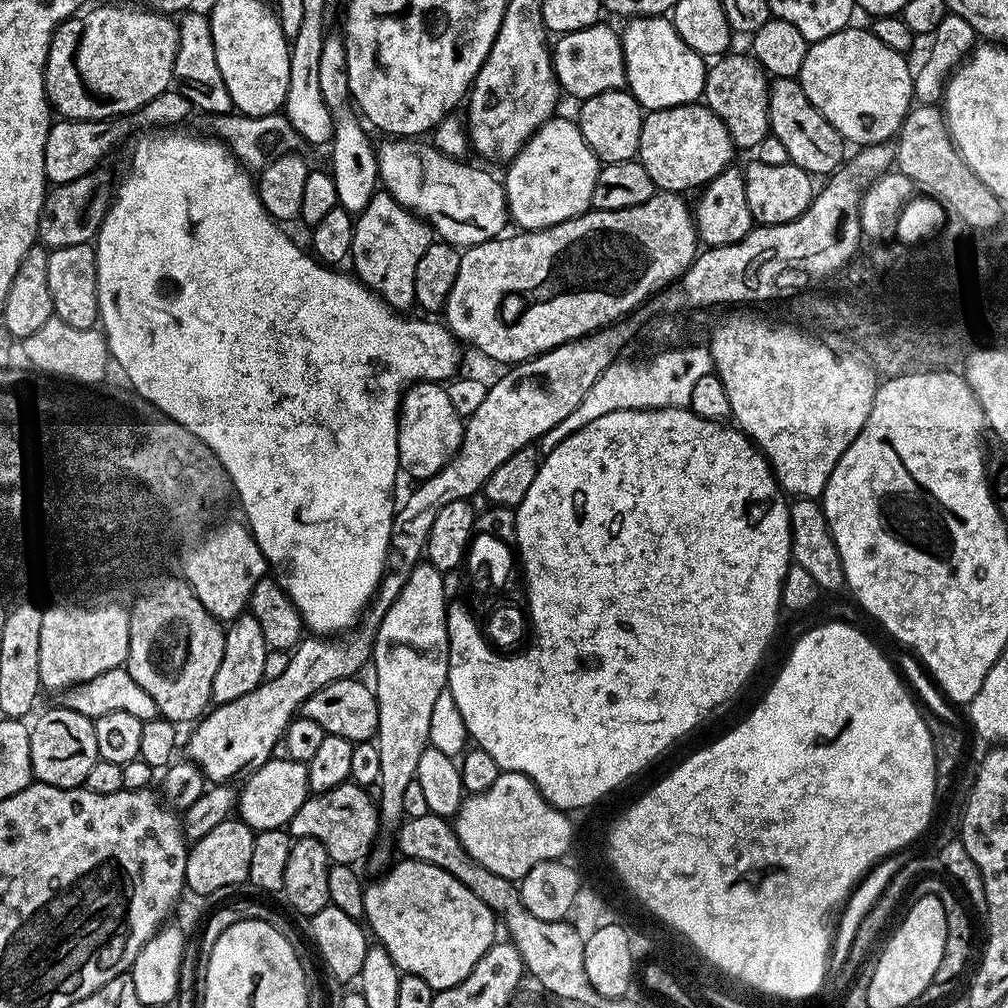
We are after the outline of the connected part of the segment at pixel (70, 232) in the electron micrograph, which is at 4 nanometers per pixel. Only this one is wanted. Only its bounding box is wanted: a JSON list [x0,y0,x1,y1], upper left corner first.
[37,173,112,250]

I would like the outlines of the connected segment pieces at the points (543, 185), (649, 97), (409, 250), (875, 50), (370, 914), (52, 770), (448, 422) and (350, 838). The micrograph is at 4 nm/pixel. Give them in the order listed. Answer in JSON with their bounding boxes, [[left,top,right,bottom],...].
[[502,118,602,230],[622,16,705,109],[350,190,434,310],[799,26,914,144],[365,858,497,990],[30,706,99,788],[396,381,464,481],[286,782,382,865]]

